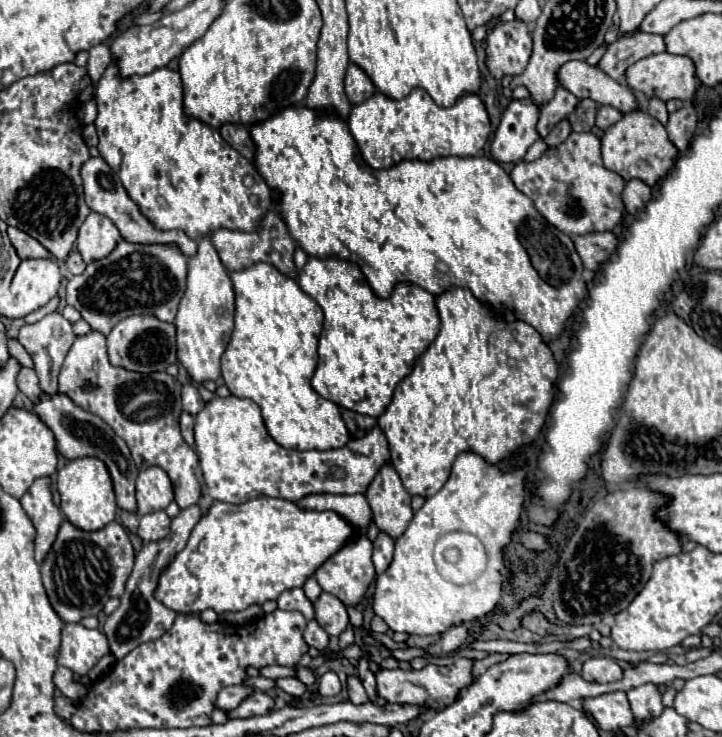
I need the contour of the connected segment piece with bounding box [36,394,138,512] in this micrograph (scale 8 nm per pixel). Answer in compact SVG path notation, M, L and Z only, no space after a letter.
M42 394L40 402L36 404L36 414L42 418L42 422L46 422L46 426L54 432L56 442L58 442L58 452L68 458L68 460L76 460L76 458L84 458L84 456L96 456L100 458L108 470L110 476L114 480L114 492L116 492L116 502L118 508L128 510L128 512L136 512L136 496L134 496L134 486L136 486L136 476L138 476L138 468L130 456L130 450L126 446L126 442L98 416L88 414L84 410L80 410L68 396L64 394L56 394L56 396L46 396Z

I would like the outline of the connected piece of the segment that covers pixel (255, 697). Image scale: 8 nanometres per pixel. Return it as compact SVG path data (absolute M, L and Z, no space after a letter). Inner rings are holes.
M254 692L252 696L248 696L236 710L230 712L230 718L250 718L250 716L260 716L270 712L270 708L274 706L272 698L264 692Z

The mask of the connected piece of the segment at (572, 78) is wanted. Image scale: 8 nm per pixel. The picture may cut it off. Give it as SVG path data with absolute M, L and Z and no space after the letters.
M566 62L558 70L558 78L562 86L578 98L590 98L598 104L614 106L622 114L638 108L634 92L626 84L618 84L616 80L606 76L598 66L590 66L588 62Z

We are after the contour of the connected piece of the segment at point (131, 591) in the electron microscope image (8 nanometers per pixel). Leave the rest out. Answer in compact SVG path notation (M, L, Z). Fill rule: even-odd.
M190 506L190 508L184 508L174 520L172 520L172 530L170 534L164 538L164 540L158 540L158 542L148 542L142 546L142 550L138 552L138 558L136 558L136 564L134 564L134 570L126 582L126 592L122 594L120 598L120 606L118 610L114 610L108 620L104 622L104 634L110 642L110 652L116 660L124 658L130 650L134 650L136 646L144 644L144 642L150 642L150 640L156 640L160 638L160 634L166 634L174 623L176 613L164 606L162 602L158 602L154 598L154 590L158 586L158 578L160 574L164 572L164 568L174 560L174 556L186 546L188 542L188 536L192 532L192 528L196 526L196 522L200 520L202 516L202 510L200 506Z

